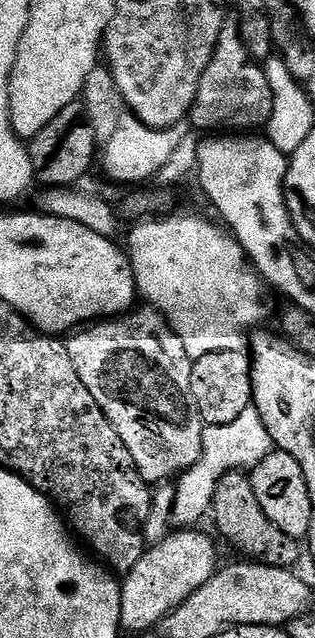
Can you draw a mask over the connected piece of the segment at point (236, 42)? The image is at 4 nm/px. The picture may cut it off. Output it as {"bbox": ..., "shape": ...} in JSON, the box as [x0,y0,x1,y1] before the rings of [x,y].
{"bbox":[190,20,274,135],"shape":[[[225,20],[210,67],[202,71],[202,83],[198,83],[198,95],[190,114],[191,128],[193,130],[209,129],[207,132],[212,135],[248,135],[253,131],[263,130],[267,126],[270,111],[274,111],[274,99],[270,95],[270,83],[264,74],[263,64],[252,60],[246,43],[240,37],[239,20]]]}

